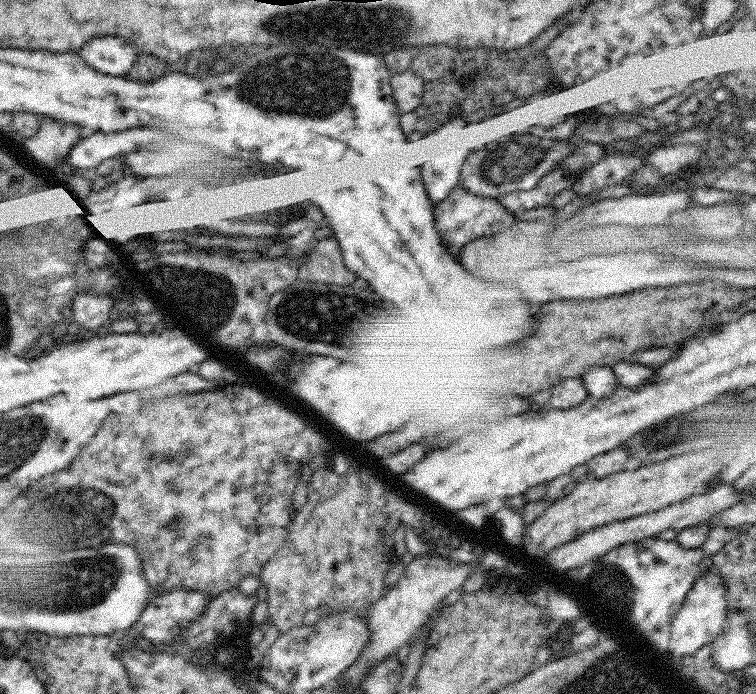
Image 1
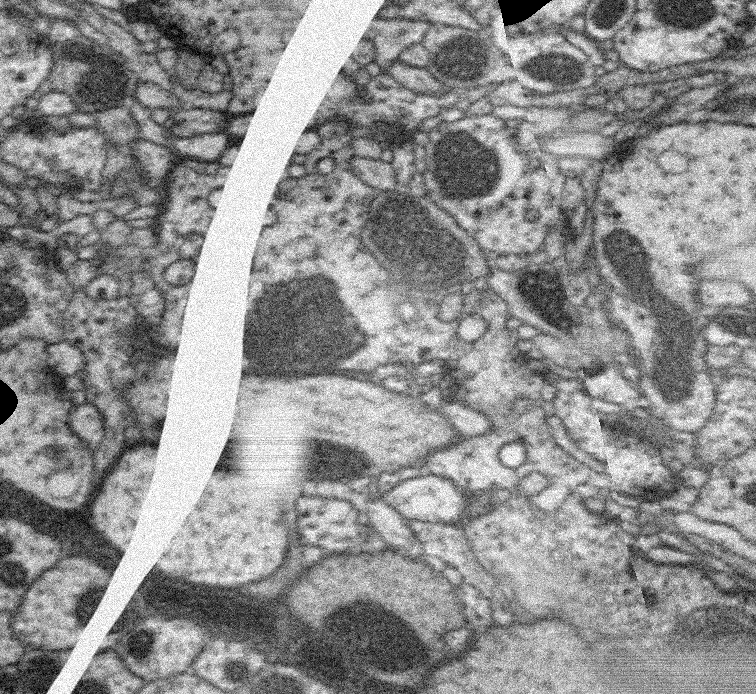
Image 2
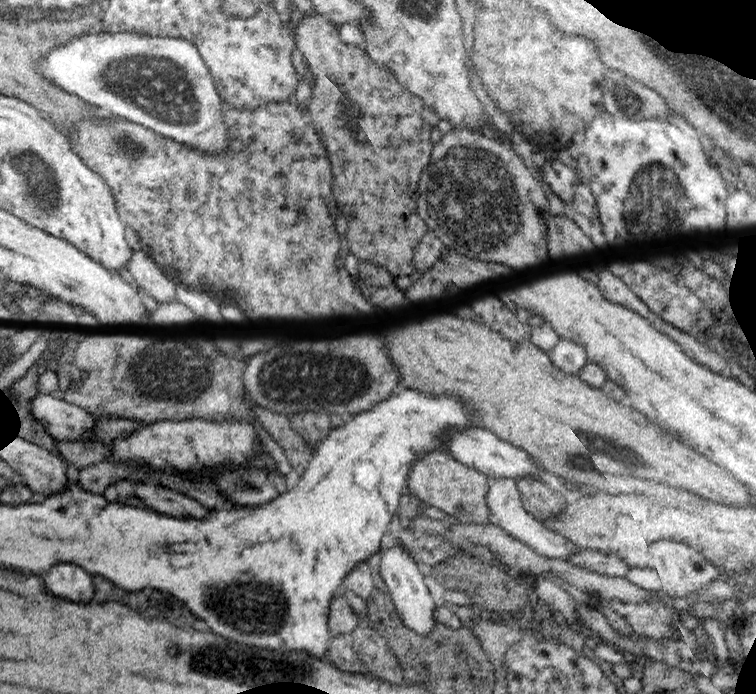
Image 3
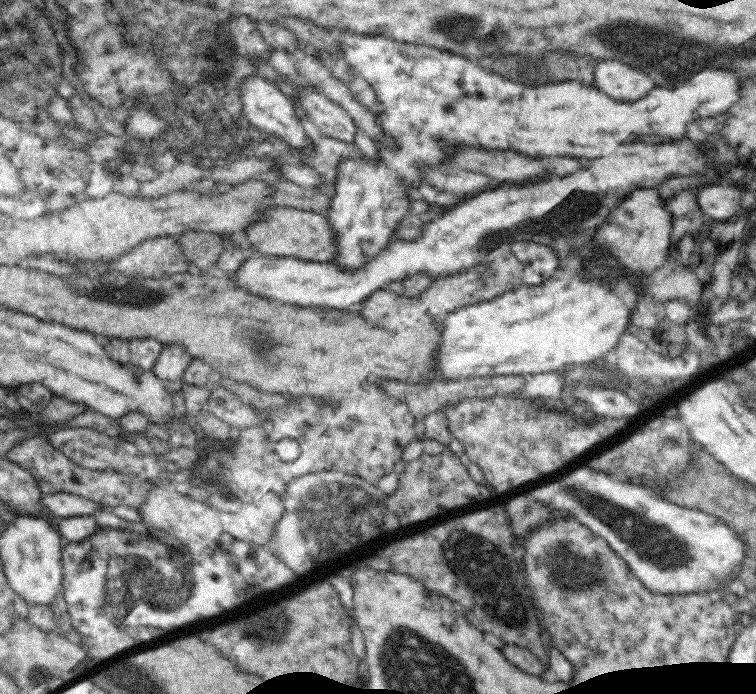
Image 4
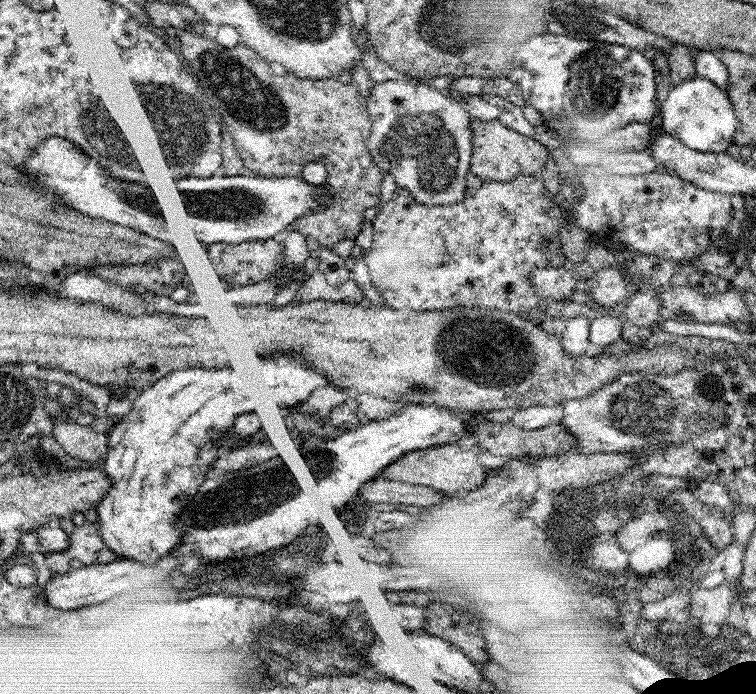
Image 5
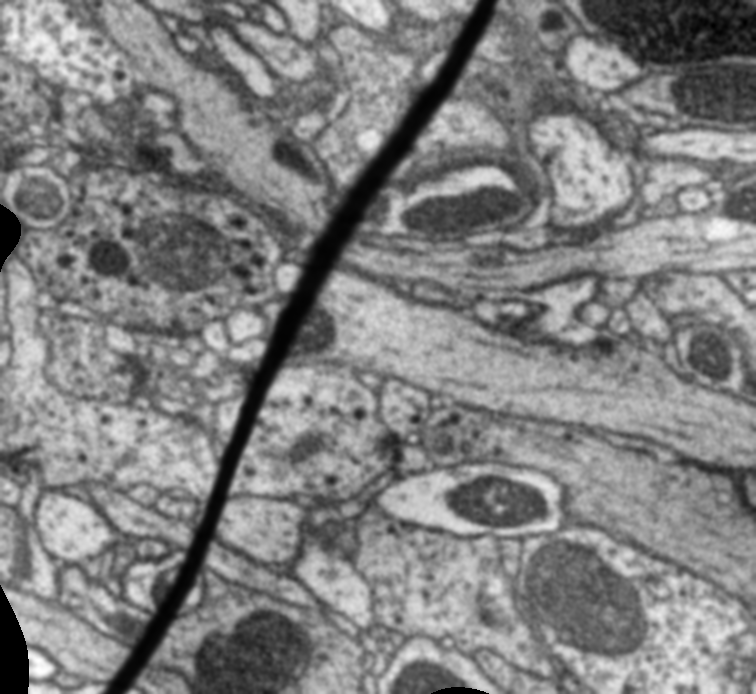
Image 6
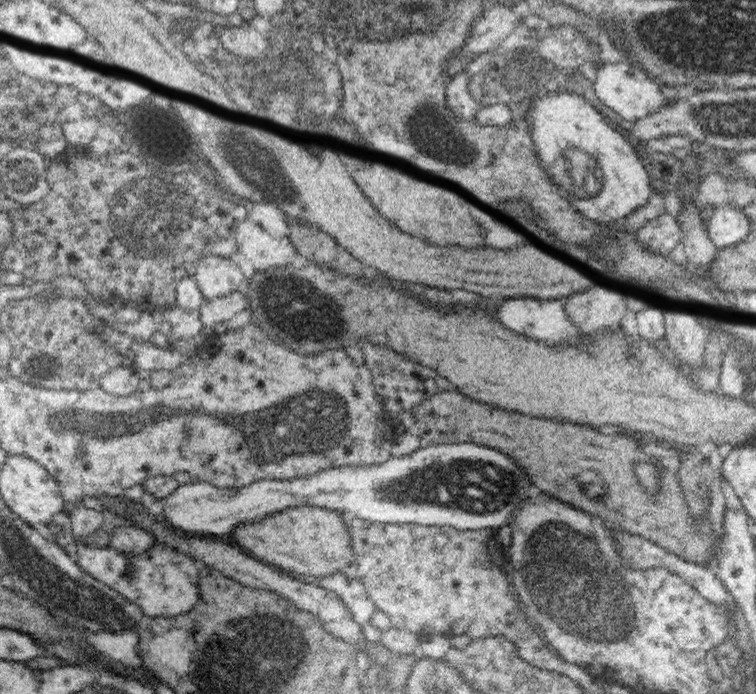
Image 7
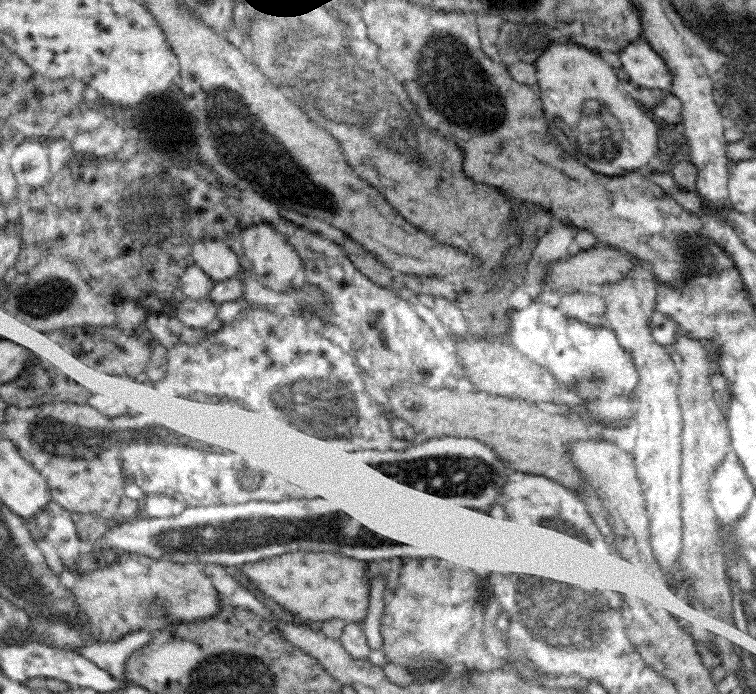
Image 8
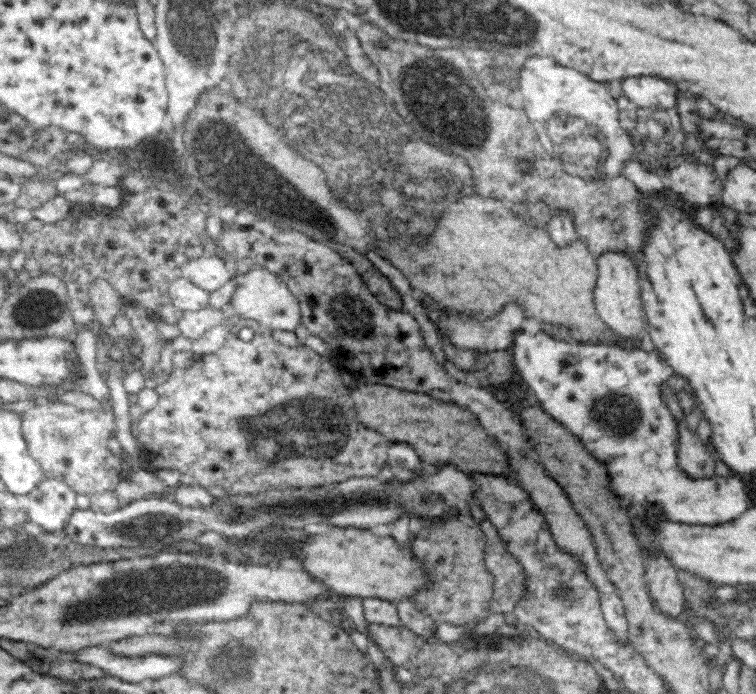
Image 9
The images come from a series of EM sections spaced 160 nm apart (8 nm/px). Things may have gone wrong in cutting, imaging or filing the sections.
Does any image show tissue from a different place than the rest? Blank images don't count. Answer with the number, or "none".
2

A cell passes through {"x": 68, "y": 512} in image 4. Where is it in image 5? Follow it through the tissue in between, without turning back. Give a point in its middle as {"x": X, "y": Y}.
{"x": 639, "y": 161}

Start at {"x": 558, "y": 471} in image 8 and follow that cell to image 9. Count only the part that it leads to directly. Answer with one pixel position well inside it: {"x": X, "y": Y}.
{"x": 444, "y": 434}

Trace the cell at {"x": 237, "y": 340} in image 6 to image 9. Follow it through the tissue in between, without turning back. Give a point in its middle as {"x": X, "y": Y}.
{"x": 207, "y": 272}

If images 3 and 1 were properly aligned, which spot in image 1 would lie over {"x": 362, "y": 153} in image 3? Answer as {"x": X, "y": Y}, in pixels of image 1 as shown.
{"x": 314, "y": 546}

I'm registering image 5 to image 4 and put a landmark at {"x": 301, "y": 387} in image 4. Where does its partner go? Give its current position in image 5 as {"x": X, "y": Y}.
{"x": 451, "y": 317}

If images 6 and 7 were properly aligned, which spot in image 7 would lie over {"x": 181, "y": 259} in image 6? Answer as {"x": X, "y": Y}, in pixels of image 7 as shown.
{"x": 153, "y": 225}

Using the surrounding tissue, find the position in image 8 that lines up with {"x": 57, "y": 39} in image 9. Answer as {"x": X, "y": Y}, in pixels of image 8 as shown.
{"x": 73, "y": 1}

